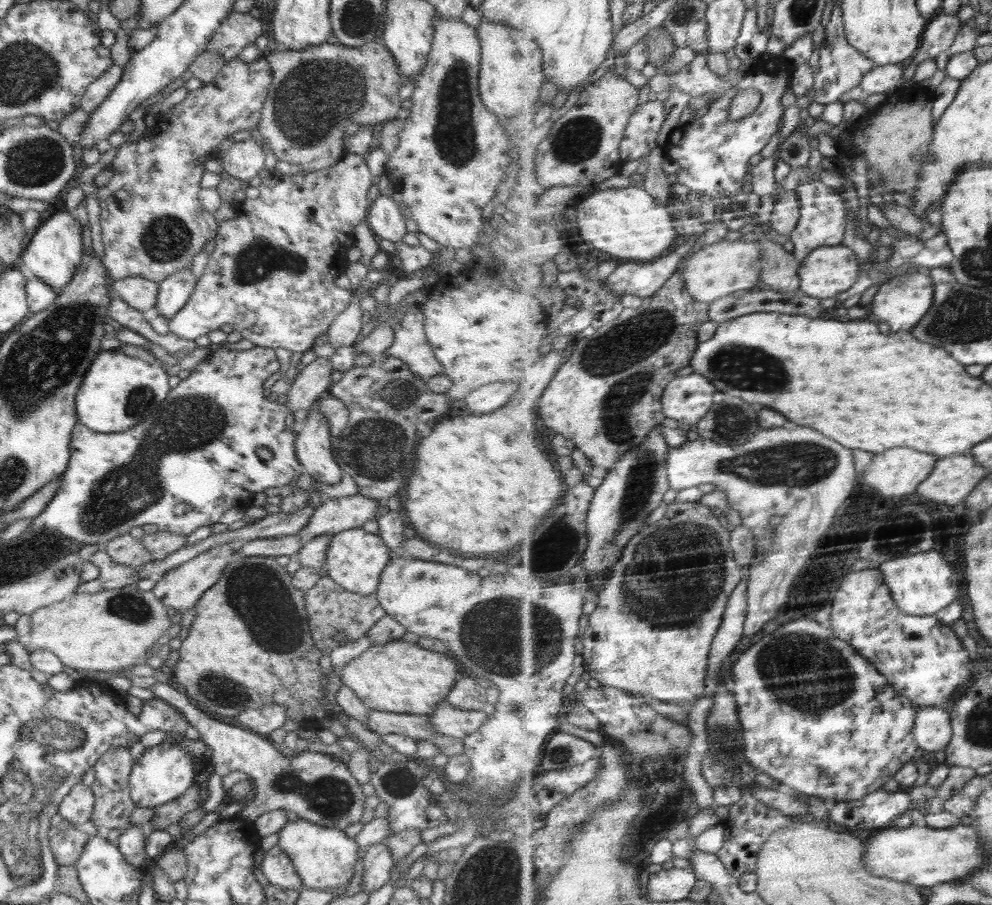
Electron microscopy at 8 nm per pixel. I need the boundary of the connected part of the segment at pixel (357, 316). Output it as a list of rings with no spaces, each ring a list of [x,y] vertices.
[[[352,300],[328,327],[329,343],[336,349],[339,346],[353,346],[365,326],[362,325],[363,311],[356,300]]]

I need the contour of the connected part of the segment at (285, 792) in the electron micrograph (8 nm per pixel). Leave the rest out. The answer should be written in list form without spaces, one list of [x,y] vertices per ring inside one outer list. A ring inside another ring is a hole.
[[[154,683],[149,689],[156,699],[163,700],[177,708],[182,716],[199,732],[199,738],[212,749],[213,772],[226,776],[234,771],[247,774],[254,785],[250,801],[241,810],[240,817],[246,822],[255,821],[261,814],[274,810],[290,810],[300,819],[344,830],[351,824],[361,822],[365,795],[361,784],[352,776],[348,766],[341,759],[333,759],[312,751],[298,754],[284,754],[272,742],[262,739],[246,728],[218,721],[200,710],[188,695],[167,684]]]

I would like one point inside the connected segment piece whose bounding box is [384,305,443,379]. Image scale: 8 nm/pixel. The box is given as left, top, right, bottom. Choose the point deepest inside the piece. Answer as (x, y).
(410, 344)

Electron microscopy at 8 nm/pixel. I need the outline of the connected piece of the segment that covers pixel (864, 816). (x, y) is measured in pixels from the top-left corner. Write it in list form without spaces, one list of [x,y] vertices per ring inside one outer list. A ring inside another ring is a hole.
[[[880,789],[860,800],[840,801],[830,804],[830,820],[843,827],[886,828],[896,818],[916,807],[910,789],[898,792]]]

